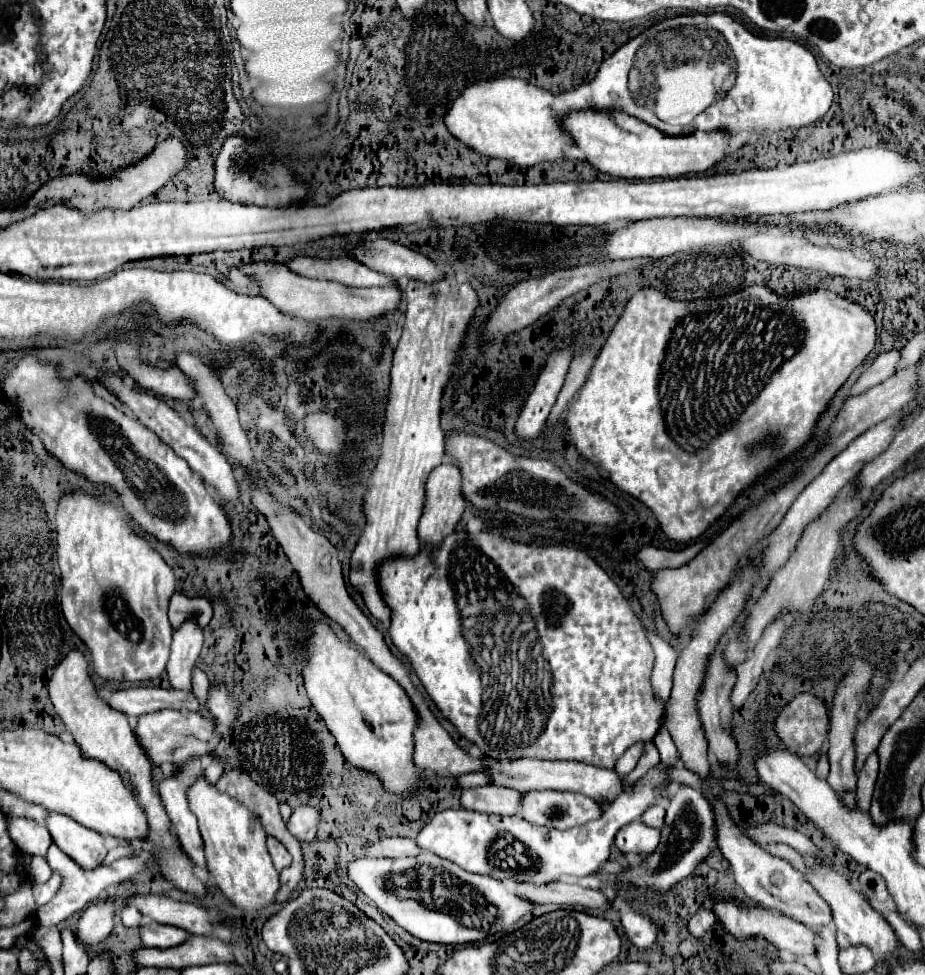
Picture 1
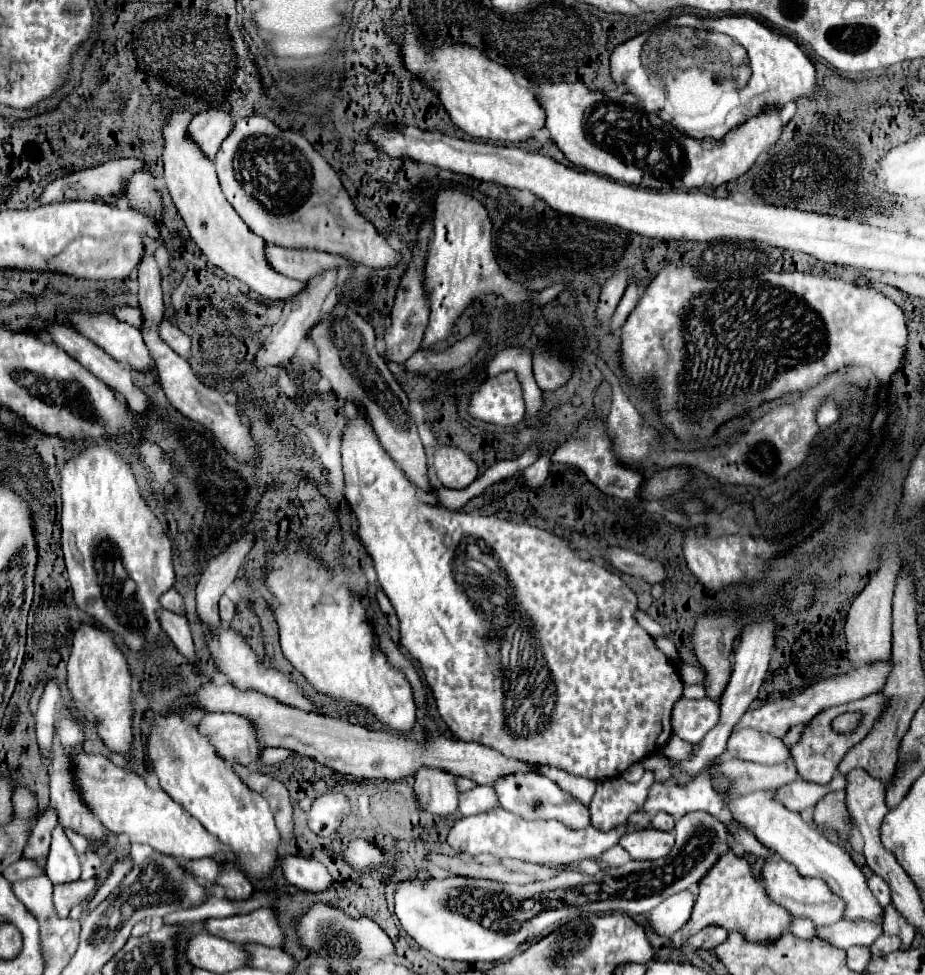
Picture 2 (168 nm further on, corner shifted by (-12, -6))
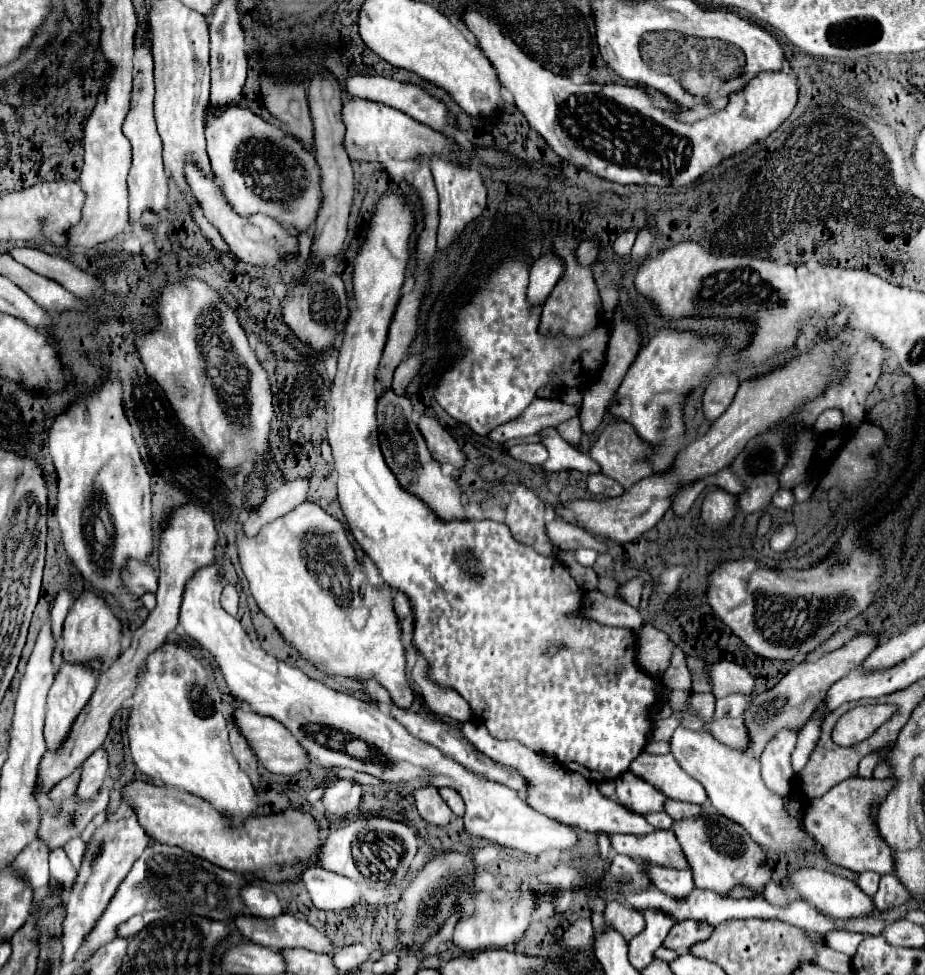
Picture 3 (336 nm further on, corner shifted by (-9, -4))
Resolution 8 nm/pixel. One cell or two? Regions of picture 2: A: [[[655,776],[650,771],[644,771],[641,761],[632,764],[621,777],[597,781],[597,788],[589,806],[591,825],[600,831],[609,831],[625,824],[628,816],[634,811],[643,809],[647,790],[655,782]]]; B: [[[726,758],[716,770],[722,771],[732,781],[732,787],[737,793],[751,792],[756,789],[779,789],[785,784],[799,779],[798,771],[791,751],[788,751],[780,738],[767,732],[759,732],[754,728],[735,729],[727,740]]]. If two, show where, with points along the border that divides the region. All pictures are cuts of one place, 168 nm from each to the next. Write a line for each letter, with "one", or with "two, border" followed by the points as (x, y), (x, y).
A: two, border (645, 771), (641, 778), (634, 782), (624, 780), (621, 776)
B: two, border (728, 757), (765, 764), (778, 763), (790, 757)

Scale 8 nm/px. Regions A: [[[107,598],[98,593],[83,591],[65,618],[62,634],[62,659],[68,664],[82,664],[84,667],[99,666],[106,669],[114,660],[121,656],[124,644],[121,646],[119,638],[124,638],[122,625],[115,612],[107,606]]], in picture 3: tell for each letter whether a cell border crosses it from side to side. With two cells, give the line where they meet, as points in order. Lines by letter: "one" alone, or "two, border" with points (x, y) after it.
A: one

